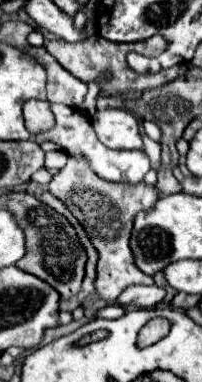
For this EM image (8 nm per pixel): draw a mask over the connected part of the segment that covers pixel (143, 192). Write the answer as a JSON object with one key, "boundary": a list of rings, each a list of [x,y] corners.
{"boundary":[[[43,141],[41,148],[45,151],[63,151],[67,155],[67,165],[59,169],[59,173],[53,175],[49,181],[49,193],[61,199],[67,209],[75,215],[75,219],[83,225],[87,231],[87,237],[91,239],[93,247],[99,253],[97,259],[97,279],[95,279],[95,289],[101,299],[107,303],[115,303],[119,293],[129,287],[129,285],[153,285],[153,277],[145,277],[135,265],[133,265],[133,255],[129,253],[129,237],[131,237],[131,227],[133,227],[133,217],[139,211],[151,209],[155,201],[159,199],[159,191],[155,185],[147,185],[145,181],[131,185],[131,183],[111,183],[101,177],[97,177],[89,165],[87,159],[75,157],[61,149],[61,145],[53,141]]]}

